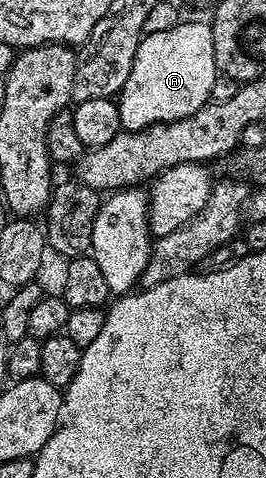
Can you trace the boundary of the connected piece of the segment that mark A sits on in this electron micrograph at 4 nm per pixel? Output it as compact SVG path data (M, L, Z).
M181 19L169 30L145 33L139 43L139 51L135 51L135 63L131 67L131 75L127 75L127 83L121 88L117 101L122 130L148 129L151 125L163 125L167 121L195 115L195 111L199 111L199 107L209 104L211 87L218 76L213 27L208 20L187 21L187 19Z

